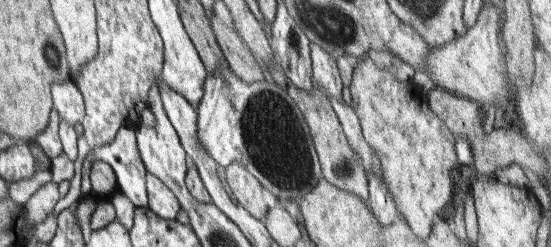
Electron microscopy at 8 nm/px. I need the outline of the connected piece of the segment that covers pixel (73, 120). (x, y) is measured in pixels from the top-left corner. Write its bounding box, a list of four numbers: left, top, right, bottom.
[52,79,85,126]

